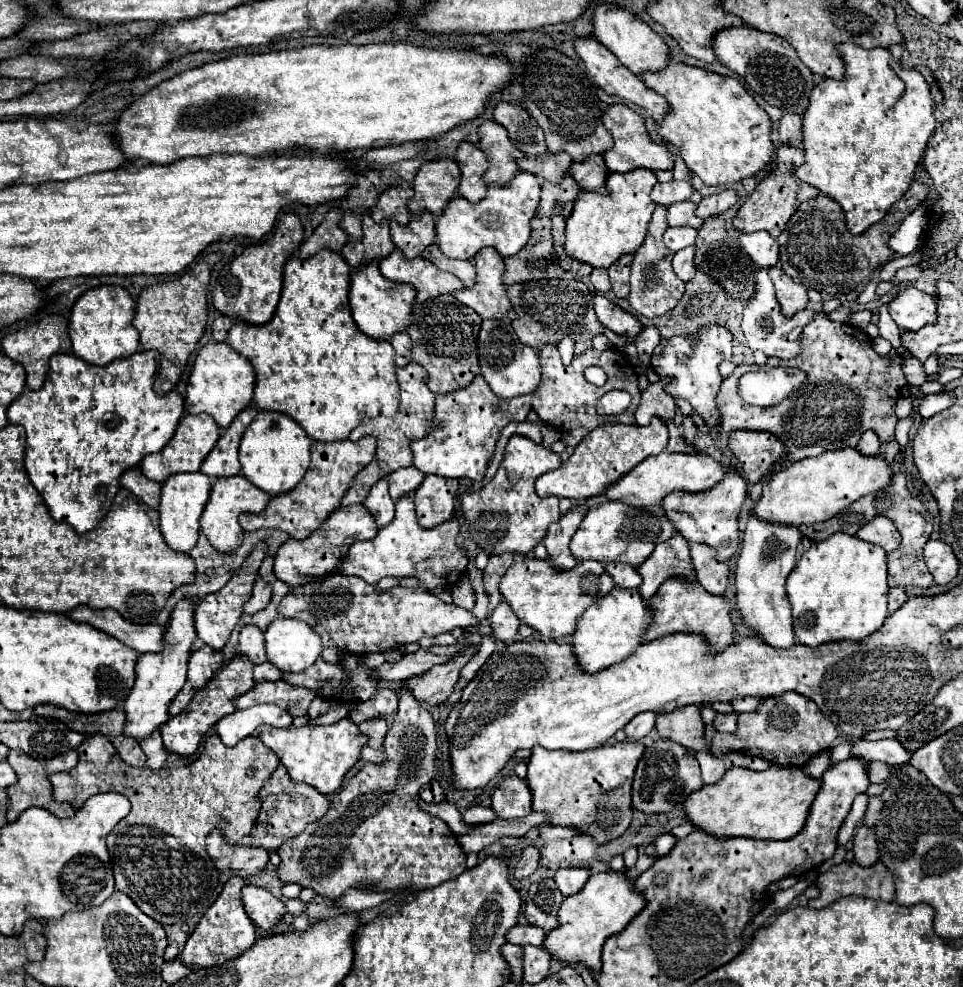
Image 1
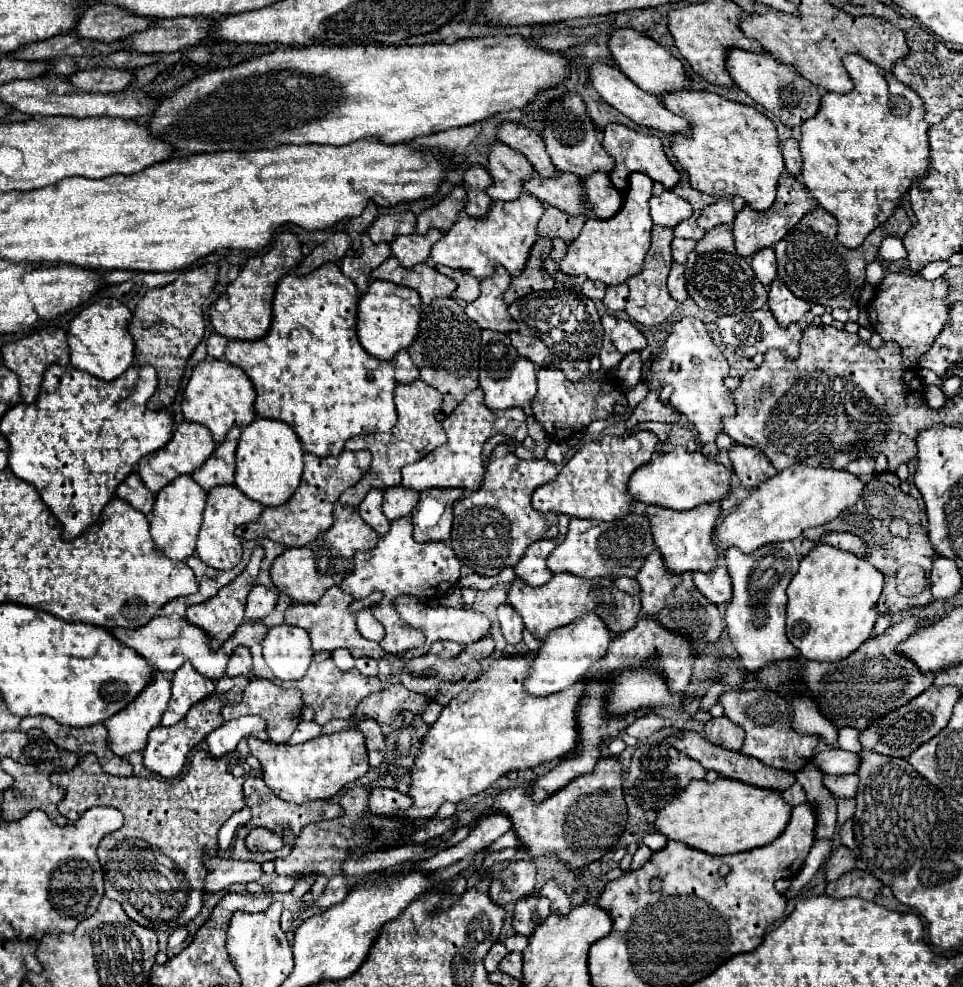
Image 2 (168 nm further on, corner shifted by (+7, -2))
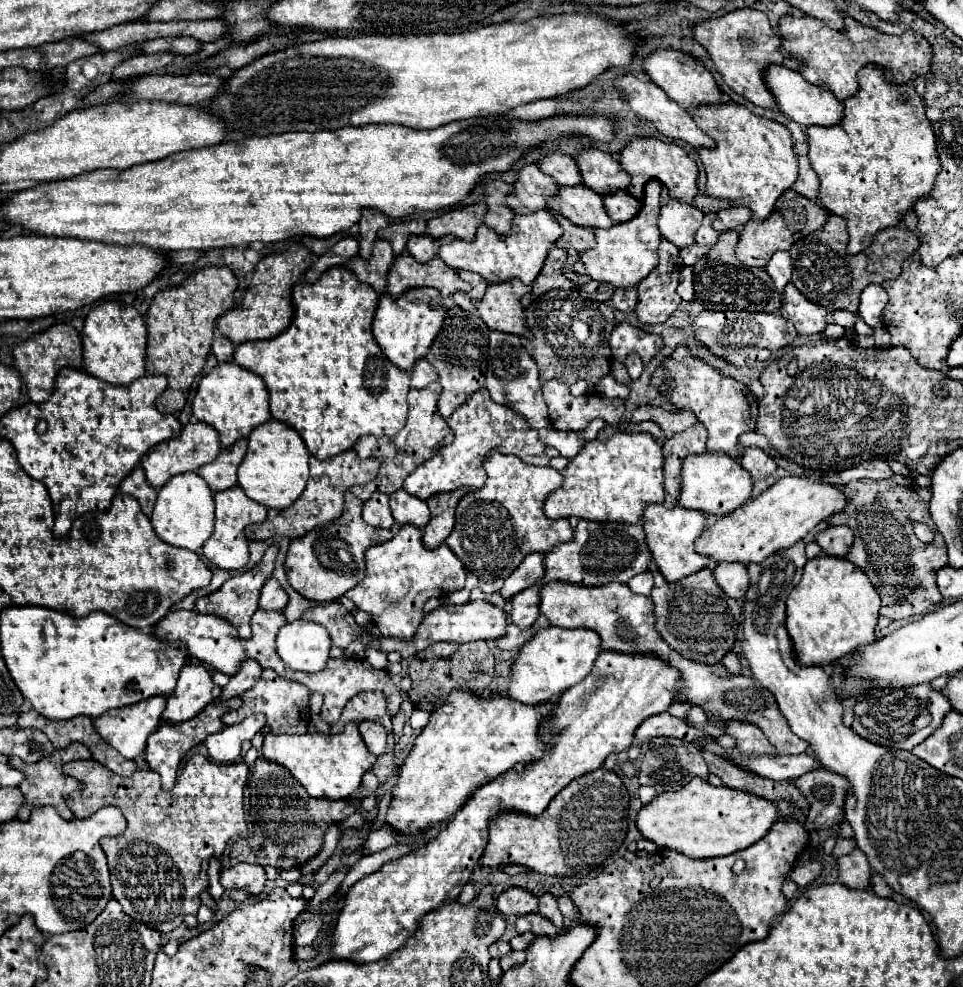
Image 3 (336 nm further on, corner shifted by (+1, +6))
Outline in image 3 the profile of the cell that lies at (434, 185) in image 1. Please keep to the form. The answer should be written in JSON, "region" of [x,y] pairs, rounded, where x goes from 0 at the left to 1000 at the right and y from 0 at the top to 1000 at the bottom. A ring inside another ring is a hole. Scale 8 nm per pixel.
{"region":[[[488,207],[488,209],[480,209],[480,211],[469,211],[469,213],[461,215],[459,219],[444,223],[442,237],[447,237],[449,241],[469,237],[480,243],[490,243],[494,229],[501,227],[503,213],[505,213],[503,207]]]}

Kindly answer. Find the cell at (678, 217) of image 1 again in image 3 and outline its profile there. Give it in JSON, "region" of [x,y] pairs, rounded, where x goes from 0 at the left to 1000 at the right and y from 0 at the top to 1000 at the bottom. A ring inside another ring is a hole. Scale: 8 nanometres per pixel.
{"region":[[[735,215],[735,217],[731,217],[731,225],[729,225],[729,229],[723,233],[723,237],[721,237],[721,243],[725,245],[725,247],[733,247],[733,249],[739,249],[741,245],[744,245],[744,241],[746,241],[746,235],[739,231],[739,223],[744,221],[744,217],[741,215]]]}

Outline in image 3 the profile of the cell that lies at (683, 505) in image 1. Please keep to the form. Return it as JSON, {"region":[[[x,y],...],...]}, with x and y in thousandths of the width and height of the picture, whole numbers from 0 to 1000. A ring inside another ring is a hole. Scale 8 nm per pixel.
{"region":[[[673,511],[669,517],[667,533],[669,533],[671,545],[673,545],[673,555],[677,559],[677,565],[694,590],[702,590],[737,571],[737,565],[731,561],[725,561],[723,553],[721,553],[733,533],[731,519],[714,517],[714,515],[706,515],[706,513],[692,515],[690,511]]]}

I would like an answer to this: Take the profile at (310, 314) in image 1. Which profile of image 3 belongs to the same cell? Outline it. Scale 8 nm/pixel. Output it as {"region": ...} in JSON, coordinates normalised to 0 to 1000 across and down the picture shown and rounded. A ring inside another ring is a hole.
{"region":[[[345,270],[330,286],[309,286],[303,292],[305,320],[301,330],[280,344],[262,344],[245,351],[243,367],[268,379],[280,399],[282,424],[303,432],[316,446],[322,460],[332,466],[363,456],[378,442],[407,442],[420,434],[424,421],[422,399],[426,395],[424,377],[409,371],[395,355],[386,340],[386,320],[393,310],[393,298],[386,290],[376,288],[366,274]]]}

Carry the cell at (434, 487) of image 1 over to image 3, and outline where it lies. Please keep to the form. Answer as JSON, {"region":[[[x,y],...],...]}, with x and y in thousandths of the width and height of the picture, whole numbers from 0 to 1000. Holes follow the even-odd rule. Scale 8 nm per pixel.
{"region":[[[476,494],[469,498],[457,498],[444,505],[444,515],[449,523],[447,523],[447,529],[438,535],[438,547],[442,555],[453,555],[465,545],[465,541],[471,535],[474,511],[484,498],[486,496]]]}

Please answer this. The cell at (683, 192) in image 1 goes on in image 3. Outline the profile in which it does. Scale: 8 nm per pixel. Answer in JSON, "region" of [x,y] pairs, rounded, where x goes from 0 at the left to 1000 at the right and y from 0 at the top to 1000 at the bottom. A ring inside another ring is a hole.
{"region":[[[696,199],[694,205],[687,209],[683,229],[692,243],[702,247],[704,251],[710,251],[721,245],[721,233],[727,229],[729,219],[731,217],[723,209]]]}

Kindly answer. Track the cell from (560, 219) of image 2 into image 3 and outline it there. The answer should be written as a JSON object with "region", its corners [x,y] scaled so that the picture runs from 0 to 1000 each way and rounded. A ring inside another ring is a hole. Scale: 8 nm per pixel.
{"region":[[[577,219],[577,223],[582,225],[582,229],[586,231],[586,237],[575,245],[579,251],[596,251],[600,255],[609,253],[609,251],[615,251],[615,245],[617,245],[617,233],[611,233],[609,229],[598,229],[596,225],[592,225],[590,221],[586,219]]]}

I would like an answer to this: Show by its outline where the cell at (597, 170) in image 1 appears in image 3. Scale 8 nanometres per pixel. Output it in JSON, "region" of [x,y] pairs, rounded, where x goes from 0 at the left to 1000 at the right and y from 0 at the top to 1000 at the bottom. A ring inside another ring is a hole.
{"region":[[[650,193],[627,197],[625,203],[627,203],[629,215],[631,215],[631,219],[636,221],[638,227],[640,225],[650,225],[652,221],[658,221],[660,213],[665,213],[665,203],[654,199]]]}

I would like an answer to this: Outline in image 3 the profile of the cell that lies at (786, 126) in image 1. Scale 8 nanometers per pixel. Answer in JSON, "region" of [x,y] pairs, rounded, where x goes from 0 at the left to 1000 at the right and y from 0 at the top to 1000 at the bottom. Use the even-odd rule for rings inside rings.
{"region":[[[831,158],[829,164],[831,164],[831,176],[829,176],[829,182],[825,184],[822,193],[827,193],[827,195],[835,197],[837,201],[845,203],[847,195],[849,195],[849,178],[843,172],[843,166],[841,166],[839,158]]]}

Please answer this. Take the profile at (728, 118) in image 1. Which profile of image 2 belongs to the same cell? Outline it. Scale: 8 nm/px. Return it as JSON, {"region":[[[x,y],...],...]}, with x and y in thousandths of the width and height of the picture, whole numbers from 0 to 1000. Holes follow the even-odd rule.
{"region":[[[708,91],[704,95],[690,95],[687,103],[696,113],[712,120],[719,130],[719,140],[712,140],[712,138],[698,140],[698,154],[702,162],[708,166],[708,170],[714,174],[717,186],[721,193],[748,199],[748,201],[771,199],[777,205],[777,209],[781,209],[785,215],[795,215],[804,207],[808,180],[814,174],[814,160],[810,154],[810,142],[806,136],[806,128],[802,122],[798,122],[791,113],[787,113],[781,107],[758,103],[739,93]]]}

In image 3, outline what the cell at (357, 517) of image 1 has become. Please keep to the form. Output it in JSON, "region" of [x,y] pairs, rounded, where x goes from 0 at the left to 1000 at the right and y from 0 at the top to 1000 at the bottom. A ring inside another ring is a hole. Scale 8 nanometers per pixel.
{"region":[[[359,496],[359,511],[353,525],[339,533],[322,537],[318,543],[301,549],[295,578],[301,594],[320,608],[343,610],[357,604],[359,598],[370,594],[378,586],[378,559],[388,551],[403,549],[407,545],[405,537],[386,535],[376,527],[376,509]]]}

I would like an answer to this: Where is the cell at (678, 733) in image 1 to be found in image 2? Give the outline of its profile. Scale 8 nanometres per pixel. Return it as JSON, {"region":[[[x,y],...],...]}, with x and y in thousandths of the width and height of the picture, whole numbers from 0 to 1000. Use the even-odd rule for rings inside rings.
{"region":[[[710,742],[708,748],[696,748],[698,756],[710,764],[714,764],[717,768],[721,768],[723,772],[727,772],[733,780],[744,780],[746,784],[750,784],[750,788],[760,788],[760,790],[768,790],[768,792],[775,792],[779,796],[787,796],[787,798],[798,798],[798,800],[808,800],[808,802],[814,802],[818,800],[827,788],[822,782],[816,782],[816,780],[806,780],[806,778],[800,778],[800,776],[793,776],[791,772],[787,772],[785,768],[777,768],[768,762],[758,762],[758,760],[750,760],[750,758],[744,758],[741,754],[737,754],[735,750],[731,750],[727,744],[723,742]]]}

